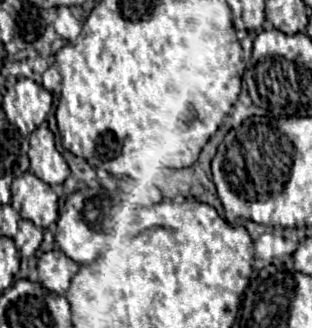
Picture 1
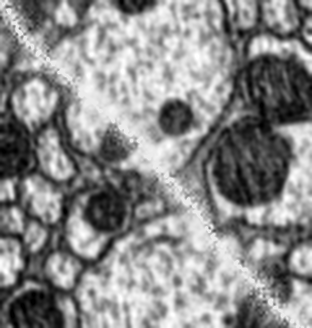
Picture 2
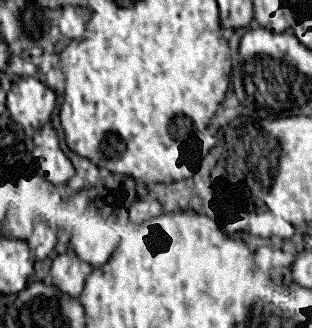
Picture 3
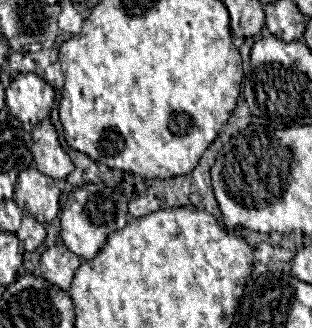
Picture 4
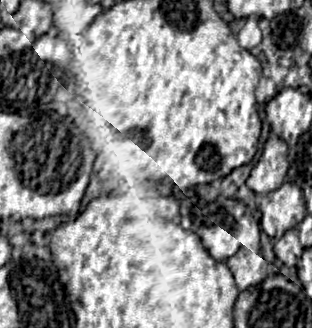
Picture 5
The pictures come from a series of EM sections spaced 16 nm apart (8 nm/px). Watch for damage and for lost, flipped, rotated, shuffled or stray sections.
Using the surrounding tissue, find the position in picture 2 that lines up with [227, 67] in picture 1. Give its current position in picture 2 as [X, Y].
[221, 69]

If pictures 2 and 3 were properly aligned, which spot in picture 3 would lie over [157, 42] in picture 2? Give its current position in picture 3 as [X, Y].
[150, 39]

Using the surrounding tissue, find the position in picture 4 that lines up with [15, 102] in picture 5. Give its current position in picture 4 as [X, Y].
[288, 116]

